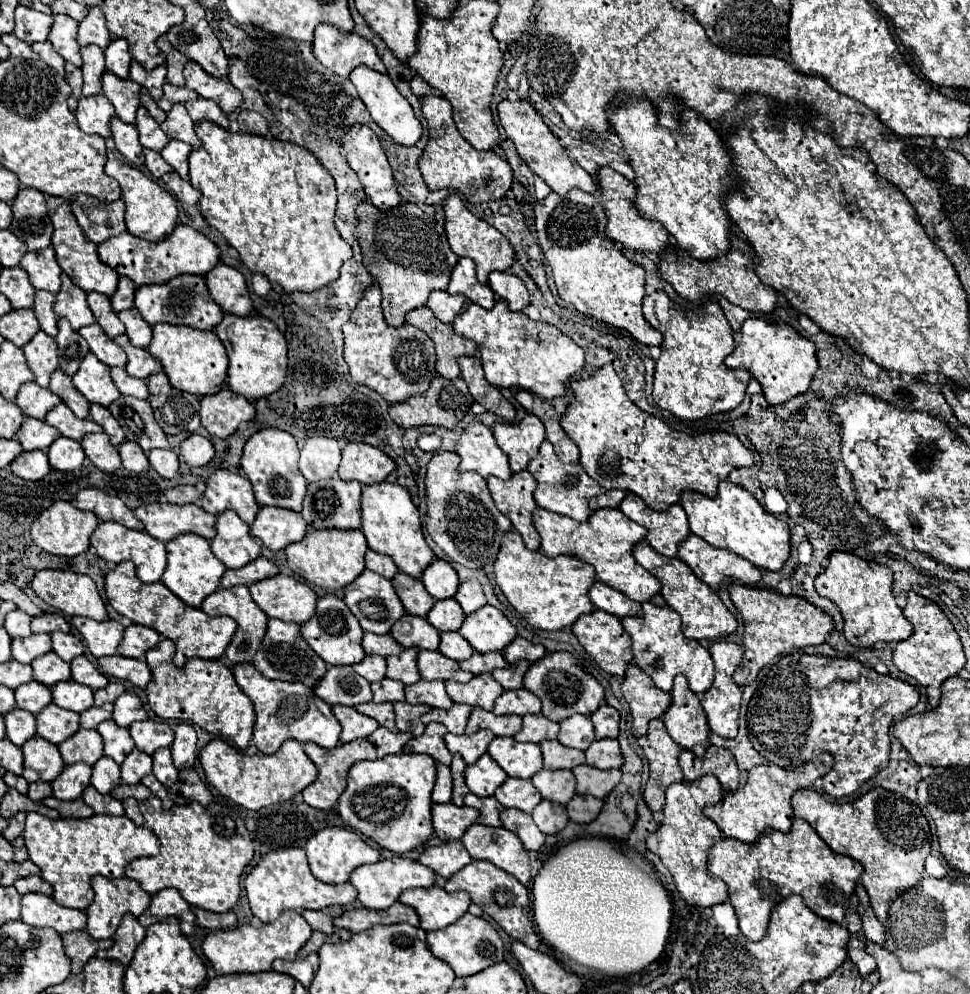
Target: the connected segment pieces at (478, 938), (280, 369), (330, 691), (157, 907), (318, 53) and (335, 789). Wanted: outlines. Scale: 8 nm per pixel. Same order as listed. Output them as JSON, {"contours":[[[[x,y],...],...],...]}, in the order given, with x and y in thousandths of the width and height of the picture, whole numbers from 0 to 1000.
{"contours":[[[[484,918],[477,920],[465,932],[459,932],[451,938],[448,936],[440,938],[440,950],[442,950],[442,956],[446,958],[446,962],[461,968],[471,982],[488,982],[519,966],[519,948],[514,944],[512,936],[500,924],[486,922]]],[[[232,316],[228,326],[222,330],[222,336],[230,344],[236,358],[234,386],[240,394],[253,398],[255,402],[267,402],[292,388],[296,376],[296,344],[281,324],[269,318],[244,320],[240,316]]],[[[343,670],[337,674],[335,682],[323,692],[325,698],[345,710],[345,708],[356,708],[356,710],[368,710],[372,706],[382,704],[382,692],[376,682],[364,676],[360,670]]],[[[170,893],[170,895],[158,899],[156,911],[141,926],[145,928],[145,932],[152,934],[152,932],[156,932],[158,928],[162,928],[164,924],[170,924],[170,922],[178,922],[178,924],[185,926],[189,942],[197,940],[199,934],[201,934],[201,922],[197,918],[197,911],[178,893]]],[[[343,24],[327,26],[323,54],[333,66],[343,70],[352,78],[358,78],[370,64],[376,64],[387,72],[399,72],[397,64],[389,56],[387,46],[380,40],[364,32],[352,32]]],[[[372,742],[372,744],[364,744],[360,748],[349,748],[341,755],[335,755],[335,753],[329,753],[327,748],[314,748],[314,759],[321,763],[321,767],[327,771],[329,775],[329,781],[323,789],[319,789],[310,799],[312,799],[312,805],[321,811],[321,813],[329,813],[329,815],[341,815],[345,809],[347,809],[347,803],[352,801],[352,797],[356,795],[358,791],[358,777],[360,773],[370,767],[370,765],[387,765],[389,763],[389,757],[387,757],[387,751]]]]}

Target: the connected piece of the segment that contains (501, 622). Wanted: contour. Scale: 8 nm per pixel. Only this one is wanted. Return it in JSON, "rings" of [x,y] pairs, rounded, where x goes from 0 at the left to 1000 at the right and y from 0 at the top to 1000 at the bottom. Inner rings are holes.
{"rings":[[[504,608],[481,620],[473,636],[492,656],[519,654],[533,640],[533,634],[523,624],[523,620]]]}

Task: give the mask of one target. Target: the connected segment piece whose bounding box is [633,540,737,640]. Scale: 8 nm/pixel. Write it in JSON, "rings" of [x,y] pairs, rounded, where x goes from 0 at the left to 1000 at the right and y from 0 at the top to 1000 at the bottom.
{"rings":[[[665,543],[655,547],[653,559],[667,575],[671,575],[681,586],[681,600],[696,616],[700,616],[700,620],[704,624],[704,638],[708,642],[741,644],[741,642],[747,642],[758,636],[758,632],[760,632],[758,620],[747,612],[747,608],[741,604],[739,596],[735,596],[727,586],[723,586],[704,563],[677,557]]]}

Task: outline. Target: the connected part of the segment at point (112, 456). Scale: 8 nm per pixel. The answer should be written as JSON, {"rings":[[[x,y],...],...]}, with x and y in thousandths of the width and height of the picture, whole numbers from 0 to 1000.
{"rings":[[[108,435],[104,437],[90,437],[84,443],[84,449],[88,453],[88,459],[106,475],[119,475],[125,469],[125,461],[121,457],[121,451],[108,441]]]}

